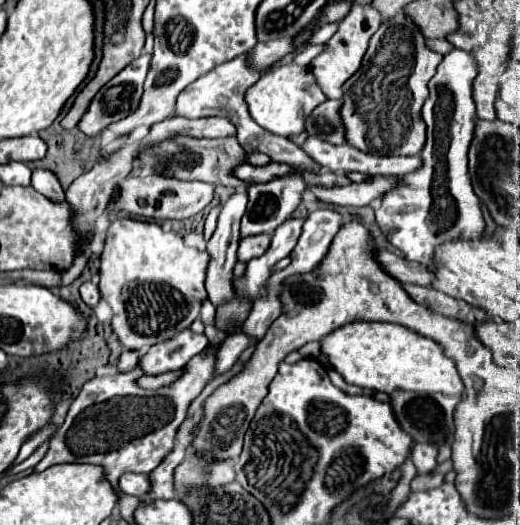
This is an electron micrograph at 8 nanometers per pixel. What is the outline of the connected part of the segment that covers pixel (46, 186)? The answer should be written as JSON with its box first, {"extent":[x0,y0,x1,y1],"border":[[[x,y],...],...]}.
{"extent":[31,168,65,202],"border":[[[35,168],[35,170],[33,170],[33,176],[31,176],[31,186],[33,186],[37,192],[45,194],[47,198],[51,198],[51,200],[55,200],[55,202],[61,202],[61,200],[65,198],[65,192],[63,192],[59,180],[57,180],[49,170],[39,170],[39,168]]]}

